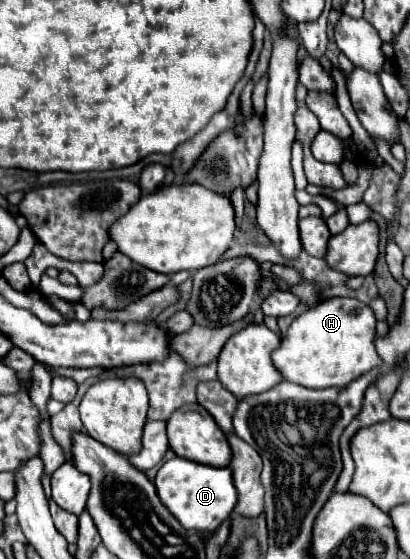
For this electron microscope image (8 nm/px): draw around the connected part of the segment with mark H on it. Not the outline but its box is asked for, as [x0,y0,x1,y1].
[273,298,383,388]

